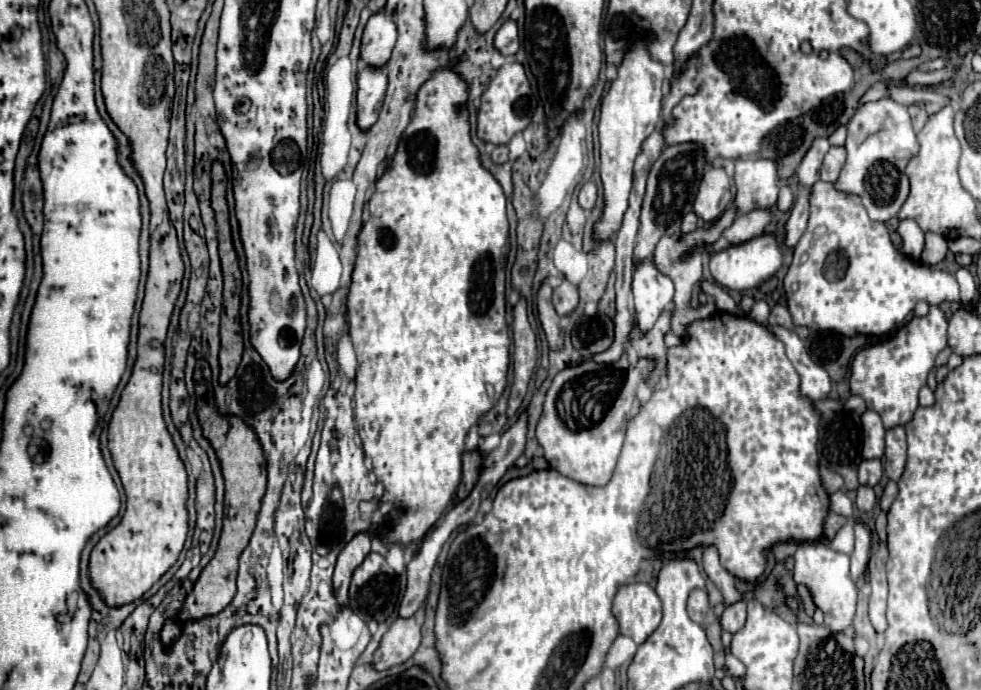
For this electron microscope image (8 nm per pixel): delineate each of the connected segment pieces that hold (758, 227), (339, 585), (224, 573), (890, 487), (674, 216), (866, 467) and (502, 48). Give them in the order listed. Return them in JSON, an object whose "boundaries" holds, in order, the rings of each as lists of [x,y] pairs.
{"boundaries":[[[[754,209],[746,215],[738,215],[736,223],[732,223],[732,227],[728,227],[728,231],[724,231],[724,235],[720,235],[720,239],[716,243],[704,245],[704,251],[706,251],[706,247],[710,247],[710,251],[720,251],[720,247],[728,247],[728,243],[744,243],[744,239],[754,239],[756,235],[764,233],[764,227],[770,223],[770,219],[772,219],[772,215],[768,209],[762,209],[762,211]]],[[[360,533],[338,555],[338,563],[336,563],[334,577],[332,577],[332,587],[334,587],[334,597],[340,609],[348,605],[348,585],[350,585],[352,573],[364,561],[368,553],[370,553],[370,535]]],[[[206,401],[202,407],[198,407],[198,421],[202,427],[202,435],[210,441],[212,449],[218,455],[220,467],[222,467],[222,475],[224,475],[224,525],[222,525],[222,535],[220,535],[220,543],[216,549],[216,555],[212,557],[212,561],[202,569],[198,581],[194,583],[192,593],[186,597],[186,601],[182,603],[182,609],[178,611],[176,623],[164,623],[162,631],[158,633],[160,639],[164,639],[164,647],[172,647],[172,639],[176,639],[176,635],[180,635],[180,613],[192,611],[192,607],[196,605],[196,619],[208,617],[208,615],[216,615],[220,613],[236,595],[236,567],[238,567],[238,557],[244,551],[244,547],[248,545],[254,525],[256,525],[256,517],[260,511],[260,501],[264,497],[266,491],[266,465],[264,465],[264,455],[262,455],[262,447],[254,435],[254,431],[238,417],[224,417],[222,415],[222,425],[216,425],[218,413],[214,411],[214,401]]],[[[888,481],[888,485],[884,487],[884,493],[882,493],[882,499],[879,499],[879,504],[884,511],[888,511],[890,509],[890,505],[892,505],[892,501],[896,499],[896,495],[898,495],[898,485],[896,485],[896,481]]],[[[678,143],[676,147],[666,147],[660,153],[660,157],[656,159],[648,175],[648,185],[646,185],[642,213],[640,213],[640,229],[634,247],[634,267],[644,259],[652,257],[654,247],[662,237],[680,233],[682,217],[692,211],[706,169],[708,163],[704,163],[704,147],[700,147],[698,143]]],[[[880,459],[862,461],[860,469],[858,469],[858,479],[860,479],[860,485],[876,487],[880,483],[880,479],[882,479],[882,463],[880,463]]],[[[506,21],[496,37],[494,37],[494,47],[502,53],[502,55],[514,55],[518,51],[518,27],[514,21]]]]}

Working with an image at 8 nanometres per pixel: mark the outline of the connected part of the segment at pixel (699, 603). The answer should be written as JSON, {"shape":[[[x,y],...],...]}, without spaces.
{"shape":[[[694,589],[688,597],[688,615],[692,621],[702,623],[708,613],[708,593],[704,589]]]}

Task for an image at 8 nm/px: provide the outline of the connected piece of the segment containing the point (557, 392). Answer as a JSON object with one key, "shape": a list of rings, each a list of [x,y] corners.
{"shape":[[[624,355],[614,365],[598,365],[594,361],[588,361],[584,365],[578,365],[574,369],[560,371],[544,401],[544,413],[536,427],[536,439],[544,449],[544,459],[548,461],[550,469],[556,469],[560,475],[574,479],[582,485],[604,485],[612,477],[612,471],[616,467],[616,459],[624,441],[630,409],[634,403],[634,391],[642,379],[648,379],[652,369],[656,367],[656,361],[652,359],[638,359],[634,367],[628,365],[628,357]]]}

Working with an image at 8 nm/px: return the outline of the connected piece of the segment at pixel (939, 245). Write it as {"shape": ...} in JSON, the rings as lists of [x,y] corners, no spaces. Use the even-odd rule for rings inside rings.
{"shape":[[[924,233],[924,251],[922,251],[922,261],[926,265],[936,265],[940,263],[944,257],[946,257],[946,251],[948,251],[948,243],[942,235],[936,235],[936,233]]]}

